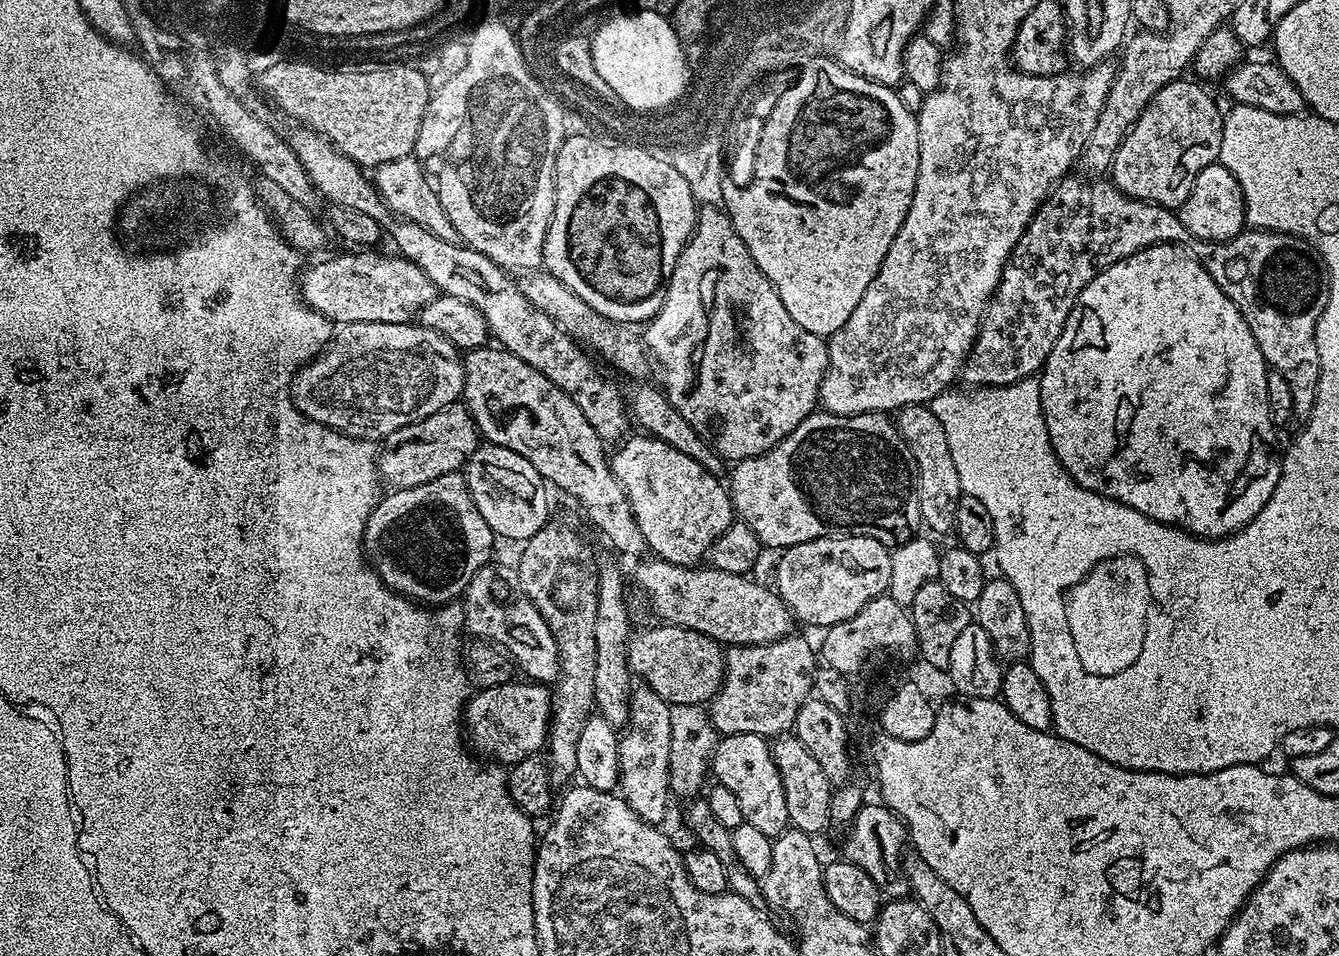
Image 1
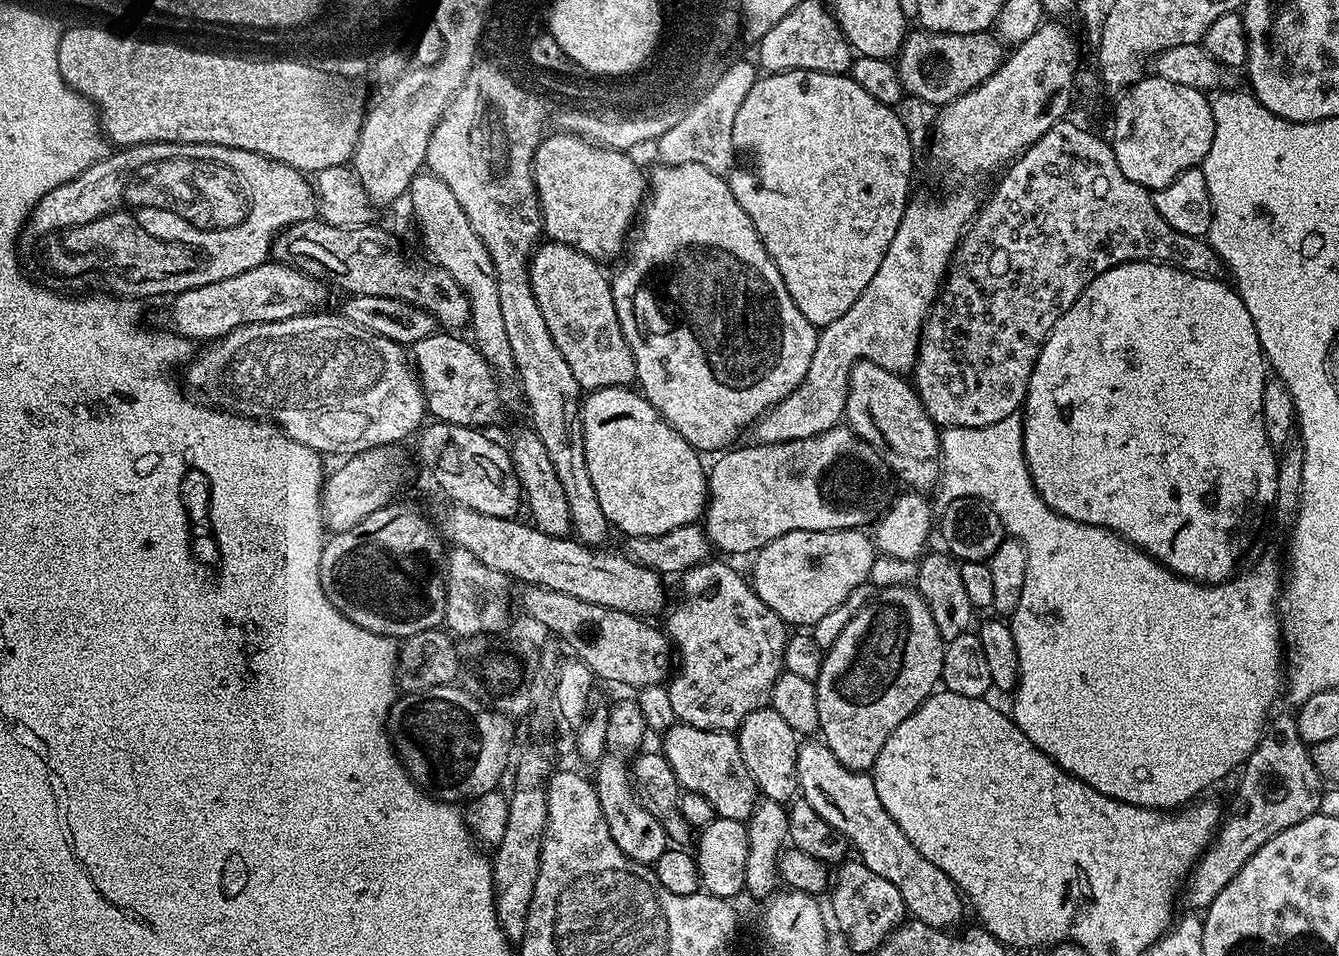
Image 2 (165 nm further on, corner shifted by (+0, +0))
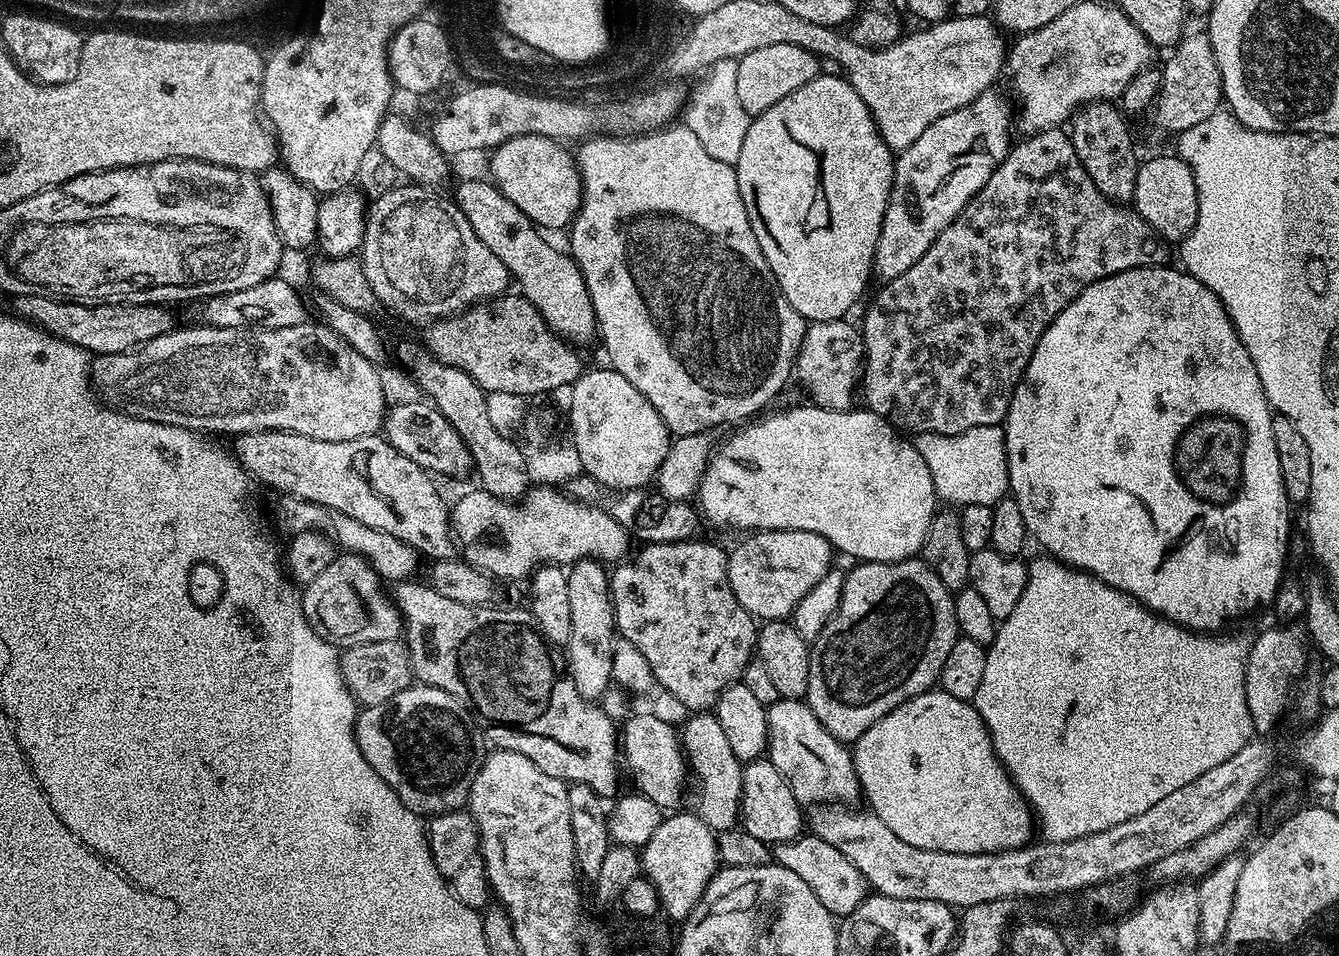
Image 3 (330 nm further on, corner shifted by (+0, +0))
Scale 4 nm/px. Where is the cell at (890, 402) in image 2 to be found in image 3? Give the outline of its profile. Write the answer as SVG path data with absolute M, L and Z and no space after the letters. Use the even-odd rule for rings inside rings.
M851 319L818 320L804 329L804 341L796 356L795 375L812 395L811 403L818 408L829 408L839 412L853 407L852 395L857 395L862 380L864 363L864 338L859 327L851 324Z

